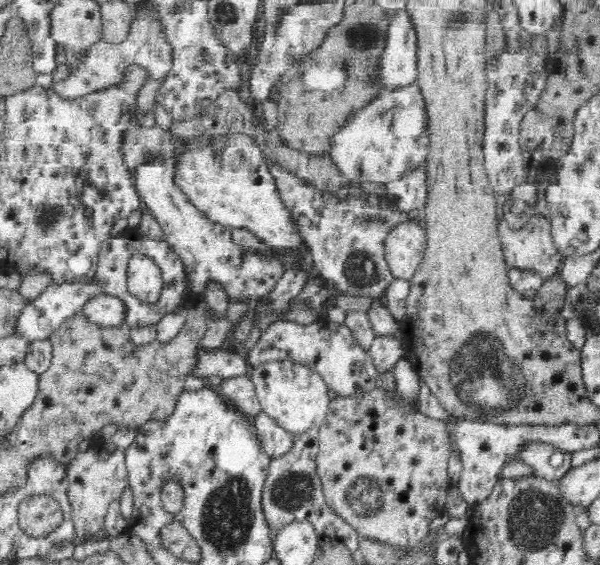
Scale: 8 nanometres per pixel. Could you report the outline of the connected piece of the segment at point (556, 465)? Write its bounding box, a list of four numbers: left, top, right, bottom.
[520,445,571,481]

